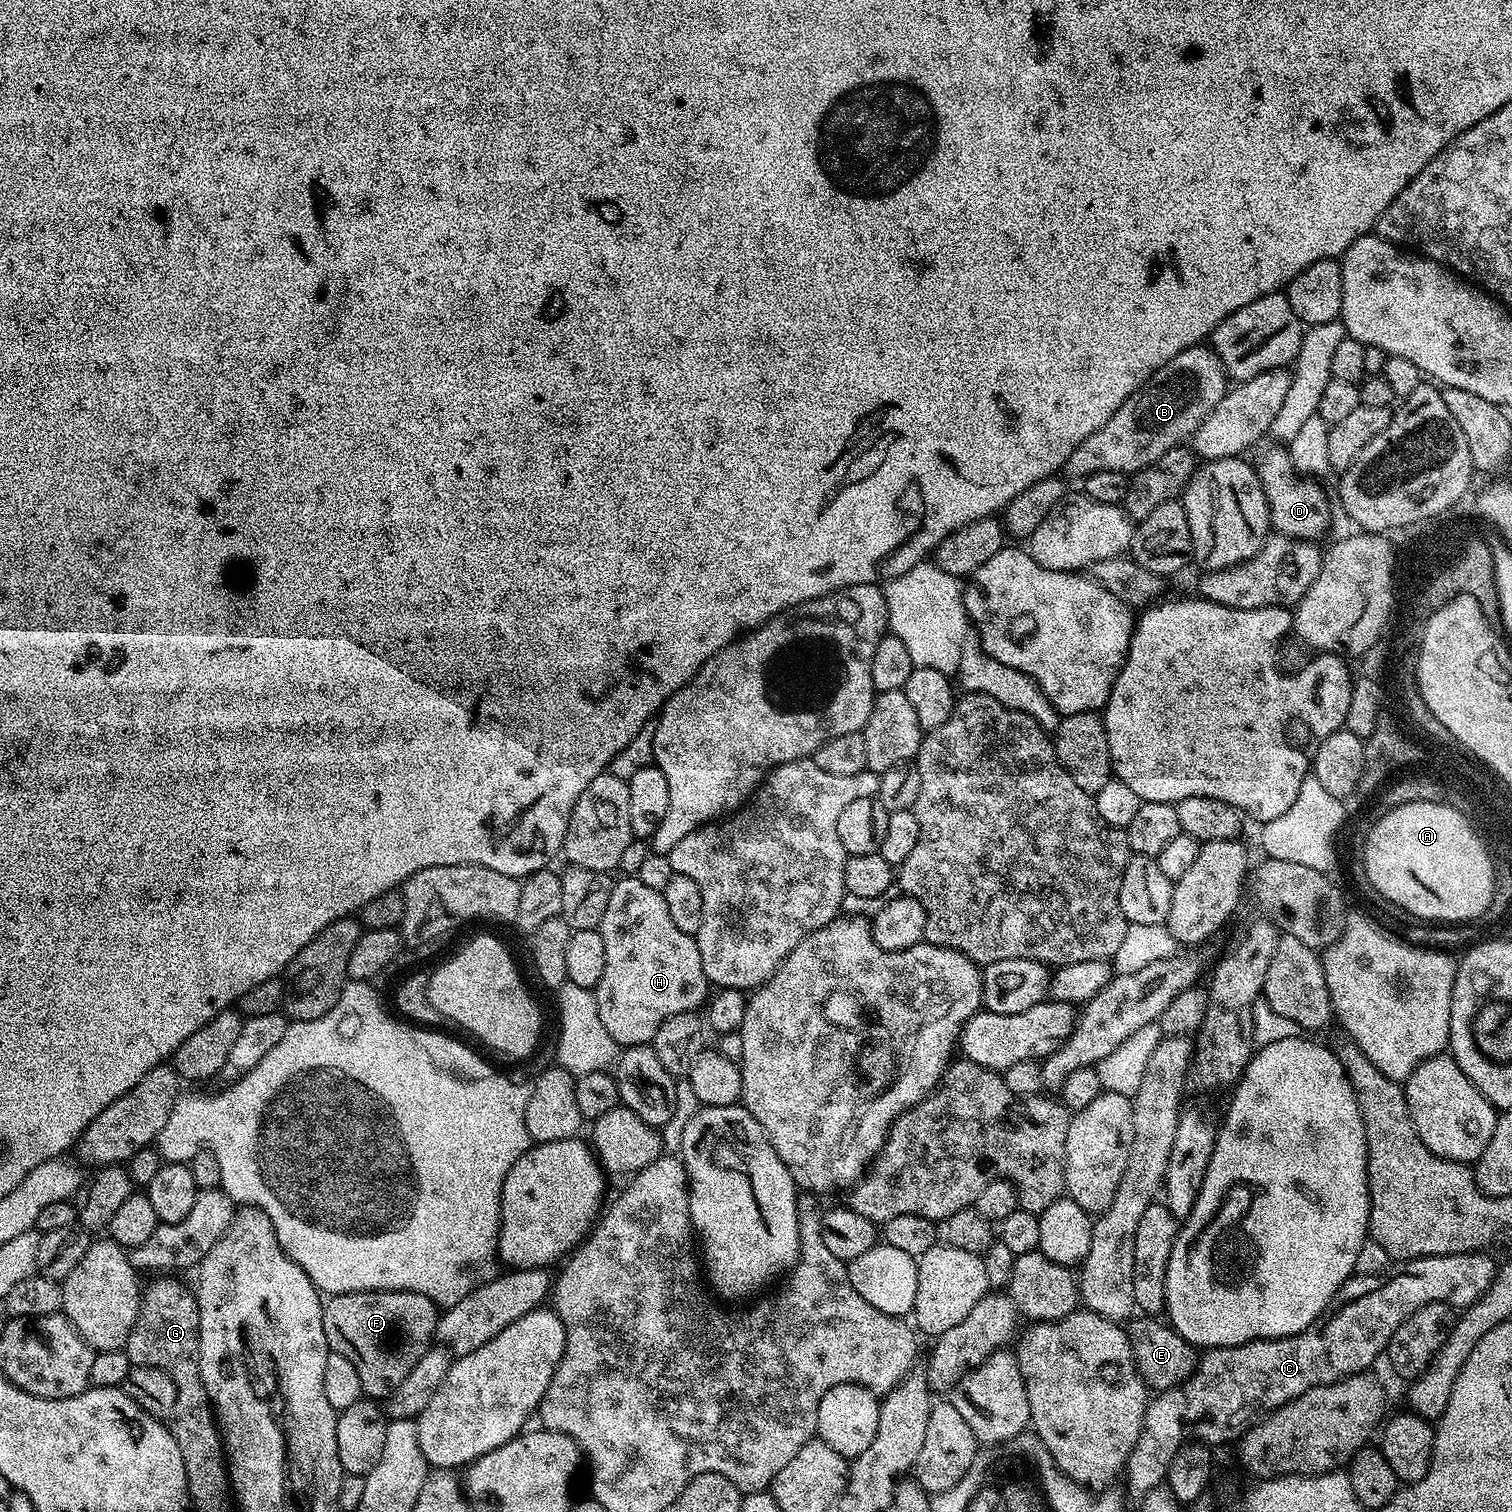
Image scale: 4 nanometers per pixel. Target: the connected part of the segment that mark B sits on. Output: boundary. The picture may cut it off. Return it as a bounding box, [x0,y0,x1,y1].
[1063,346,1230,478]

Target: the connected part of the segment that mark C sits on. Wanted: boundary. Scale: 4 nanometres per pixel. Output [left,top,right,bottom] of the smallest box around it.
[1126,1250,1498,1502]

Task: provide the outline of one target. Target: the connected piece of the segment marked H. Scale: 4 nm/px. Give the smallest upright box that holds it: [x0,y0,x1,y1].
[594,878,710,1048]

